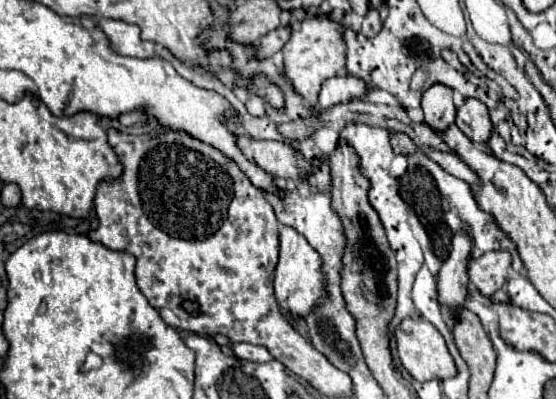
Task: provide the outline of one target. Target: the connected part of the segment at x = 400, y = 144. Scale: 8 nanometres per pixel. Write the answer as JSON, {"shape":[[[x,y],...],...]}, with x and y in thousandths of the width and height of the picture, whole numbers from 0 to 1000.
{"shape":[[[703,331],[703,366],[707,366],[710,386],[718,386],[718,381],[721,386],[739,386],[743,376],[750,376],[743,351],[725,331]]]}

